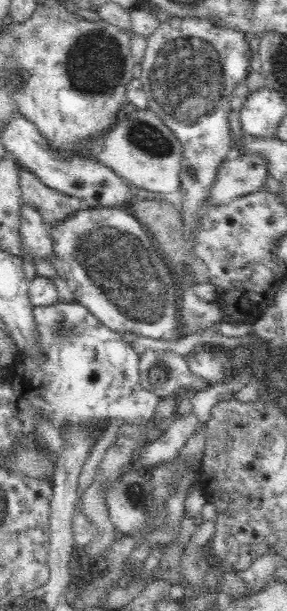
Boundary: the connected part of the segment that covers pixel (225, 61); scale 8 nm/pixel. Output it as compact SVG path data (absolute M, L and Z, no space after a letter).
M168 17L147 38L147 47L141 62L141 83L149 96L149 106L158 118L174 133L181 148L180 187L174 200L183 222L183 236L186 250L196 253L198 234L202 226L202 210L205 208L221 164L234 154L232 140L232 103L238 86L250 78L250 63L253 52L248 40L249 34L238 27L222 26L210 17Z

